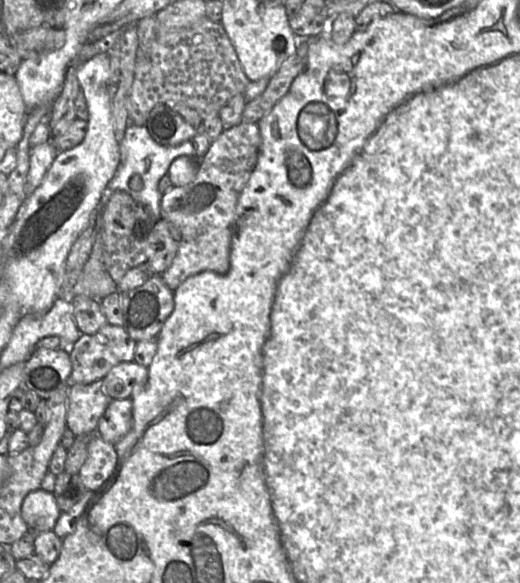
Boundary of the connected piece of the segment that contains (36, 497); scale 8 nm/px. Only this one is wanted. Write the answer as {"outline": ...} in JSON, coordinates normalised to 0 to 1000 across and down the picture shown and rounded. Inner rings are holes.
{"outline":[[[79,837],[56,844],[40,870],[42,889],[67,916],[102,909],[115,880],[102,844]]]}

